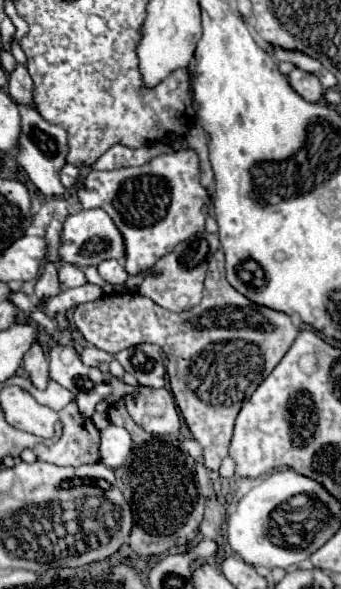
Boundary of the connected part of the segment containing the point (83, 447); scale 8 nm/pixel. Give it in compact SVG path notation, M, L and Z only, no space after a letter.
M75 403L67 405L59 413L59 419L63 423L61 439L51 447L39 443L33 449L37 459L55 463L59 467L79 467L85 463L95 463L99 459L99 431L93 421L81 417Z

